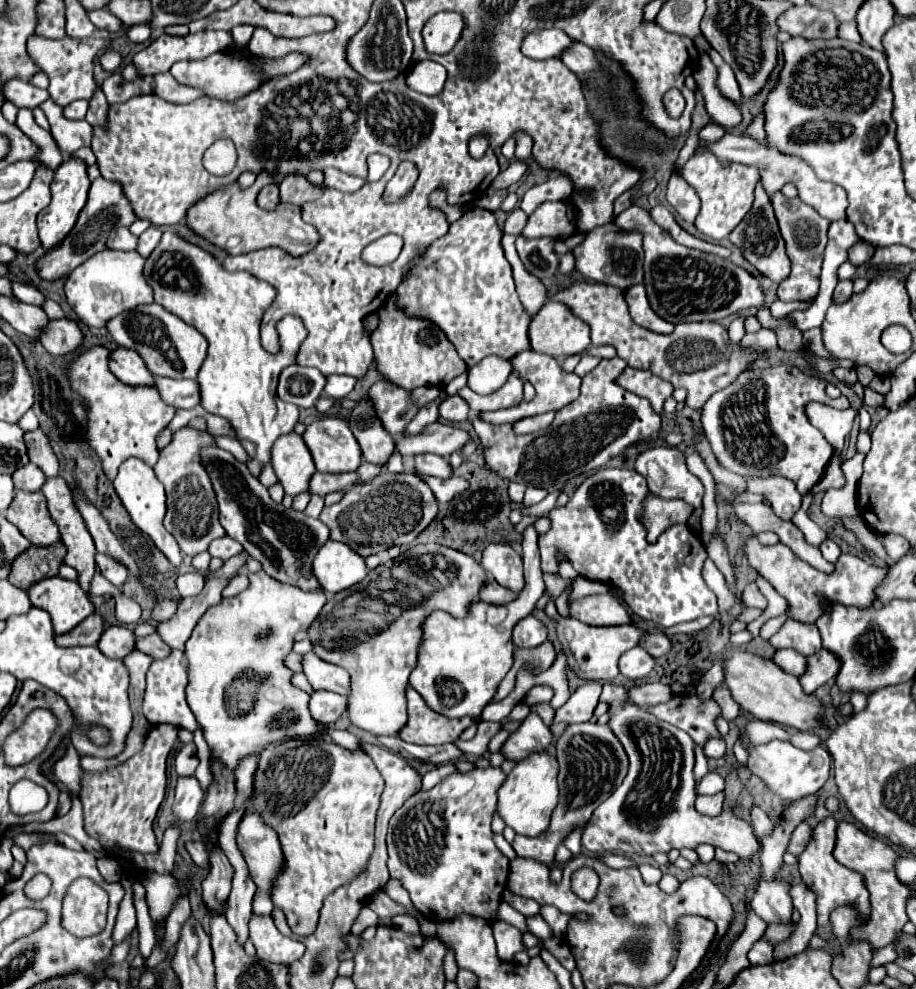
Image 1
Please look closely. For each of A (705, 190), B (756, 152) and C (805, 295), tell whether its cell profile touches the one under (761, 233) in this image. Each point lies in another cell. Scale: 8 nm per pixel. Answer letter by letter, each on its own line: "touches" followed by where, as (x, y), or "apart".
A: touches (748, 211)
B: touches (765, 191)
C: touches (783, 241)

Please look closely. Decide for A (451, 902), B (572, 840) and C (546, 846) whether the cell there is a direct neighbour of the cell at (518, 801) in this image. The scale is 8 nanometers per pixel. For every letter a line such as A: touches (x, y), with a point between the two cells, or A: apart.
A: touches (497, 792)
B: apart
C: touches (554, 807)

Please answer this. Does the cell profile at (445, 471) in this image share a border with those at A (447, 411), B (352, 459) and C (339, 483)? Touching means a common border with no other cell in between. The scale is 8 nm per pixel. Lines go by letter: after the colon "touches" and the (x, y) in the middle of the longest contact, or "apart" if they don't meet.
A: apart
B: apart
C: apart

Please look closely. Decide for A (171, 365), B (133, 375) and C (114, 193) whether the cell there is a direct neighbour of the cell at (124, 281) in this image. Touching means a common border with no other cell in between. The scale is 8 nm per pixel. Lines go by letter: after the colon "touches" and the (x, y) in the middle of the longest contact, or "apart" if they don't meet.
A: touches (128, 309)
B: apart
C: touches (84, 261)

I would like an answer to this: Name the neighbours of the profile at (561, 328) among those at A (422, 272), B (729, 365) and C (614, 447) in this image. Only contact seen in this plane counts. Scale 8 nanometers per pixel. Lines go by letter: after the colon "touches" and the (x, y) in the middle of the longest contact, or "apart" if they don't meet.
A: touches (528, 333)
B: touches (576, 316)
C: apart

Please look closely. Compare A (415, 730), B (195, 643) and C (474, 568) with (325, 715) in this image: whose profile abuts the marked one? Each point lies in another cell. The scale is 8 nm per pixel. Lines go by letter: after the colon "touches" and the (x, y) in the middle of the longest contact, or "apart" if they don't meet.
A: apart
B: touches (310, 711)
C: touches (346, 704)

